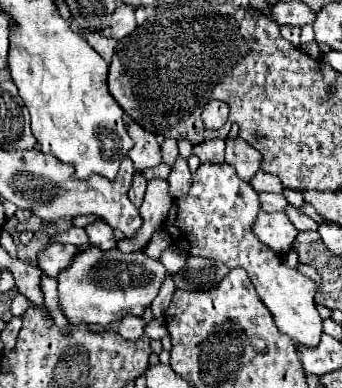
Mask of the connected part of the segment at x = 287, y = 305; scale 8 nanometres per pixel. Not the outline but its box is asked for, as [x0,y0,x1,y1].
[166,163,322,349]

